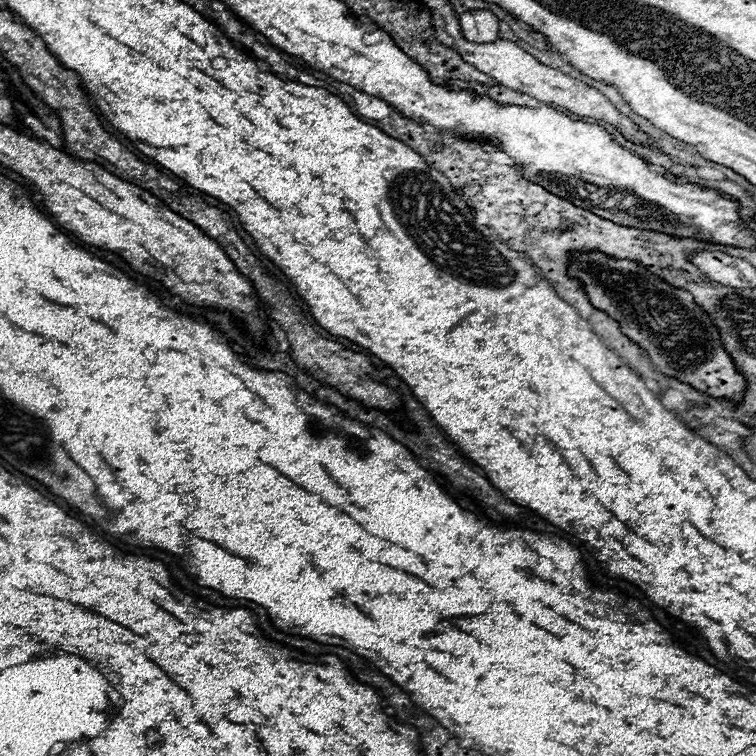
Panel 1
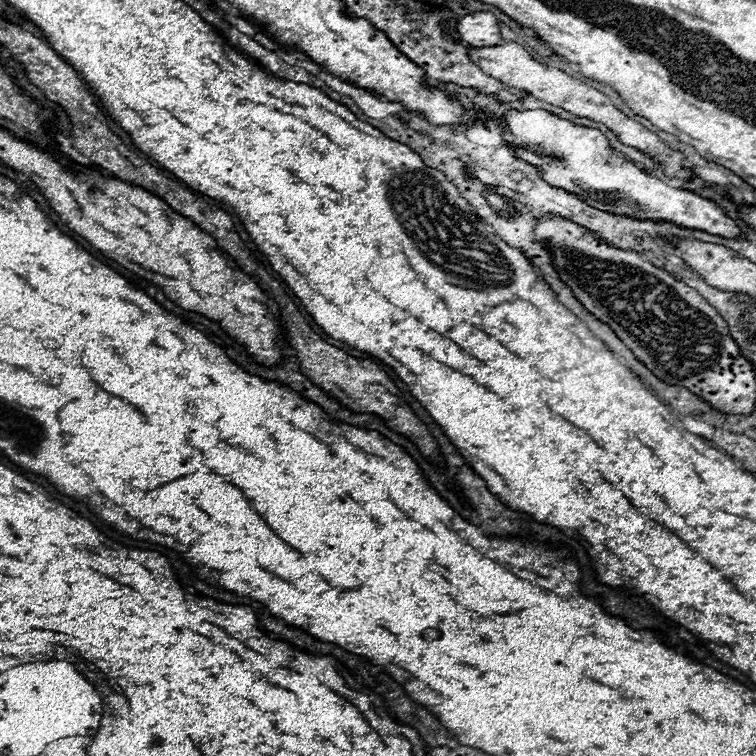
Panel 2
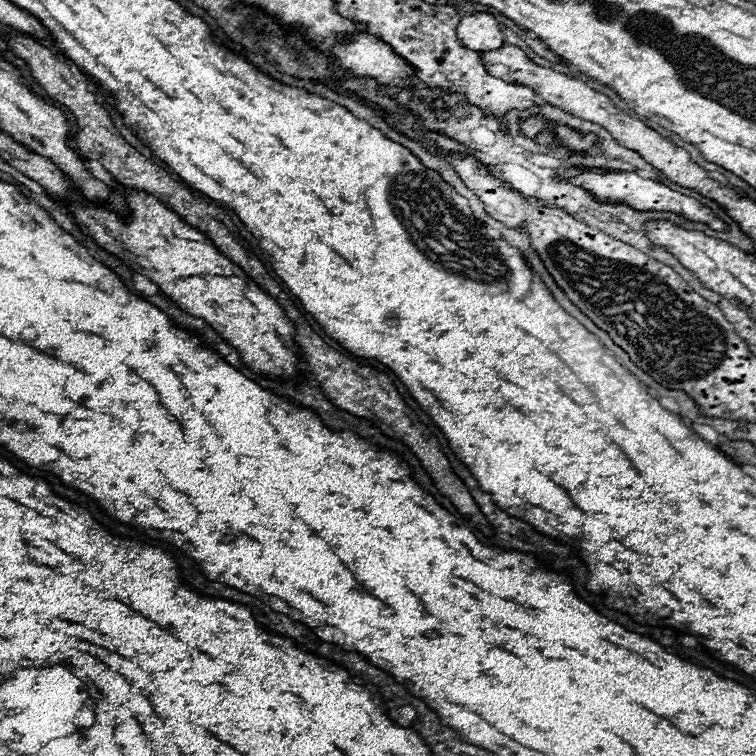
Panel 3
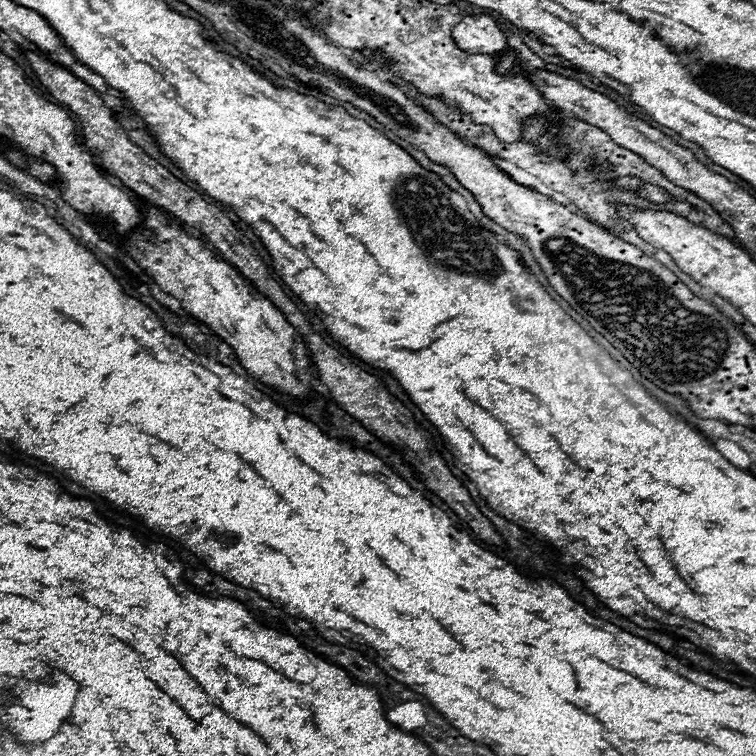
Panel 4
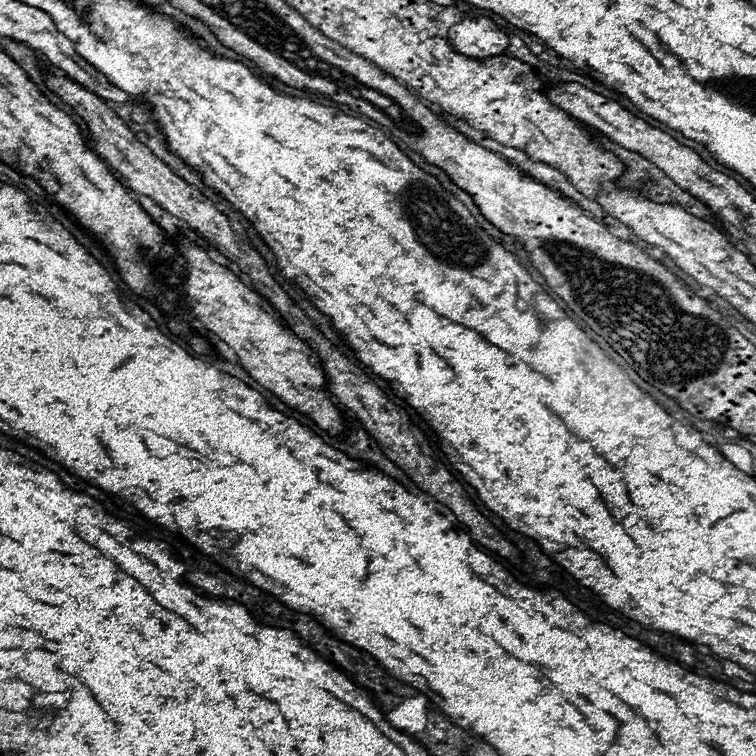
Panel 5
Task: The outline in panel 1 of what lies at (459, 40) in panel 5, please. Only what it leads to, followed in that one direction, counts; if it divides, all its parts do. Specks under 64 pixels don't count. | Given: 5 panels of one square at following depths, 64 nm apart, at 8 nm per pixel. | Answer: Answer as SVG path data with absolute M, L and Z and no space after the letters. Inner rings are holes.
M472 10L460 16L460 28L468 42L488 44L500 38L498 18L490 10Z

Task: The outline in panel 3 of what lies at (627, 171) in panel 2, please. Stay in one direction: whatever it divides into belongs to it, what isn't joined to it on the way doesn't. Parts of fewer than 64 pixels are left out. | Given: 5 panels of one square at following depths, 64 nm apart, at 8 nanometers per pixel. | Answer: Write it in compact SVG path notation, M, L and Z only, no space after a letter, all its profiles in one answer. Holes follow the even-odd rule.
M528 118L528 120L522 120L522 132L526 134L526 138L532 138L536 136L540 130L544 130L544 120L542 118ZM556 126L556 134L558 134L558 138L560 138L568 148L572 148L572 150L586 150L586 148L590 148L590 146L594 144L594 140L596 140L594 134L580 136L578 132L570 130L568 126ZM584 172L582 176L574 178L572 180L574 184L578 186L584 186L588 188L596 198L600 200L620 200L620 202L628 202L630 206L634 206L636 210L672 210L672 212L678 212L678 214L684 214L688 220L694 220L694 222L704 222L704 224L710 224L714 230L724 230L726 224L722 220L718 220L710 208L702 206L700 202L696 202L694 198L688 198L680 192L674 192L670 190L668 186L656 182L656 180L650 180L650 178L642 178L638 176L636 172L610 172L610 174L598 174L598 172Z

